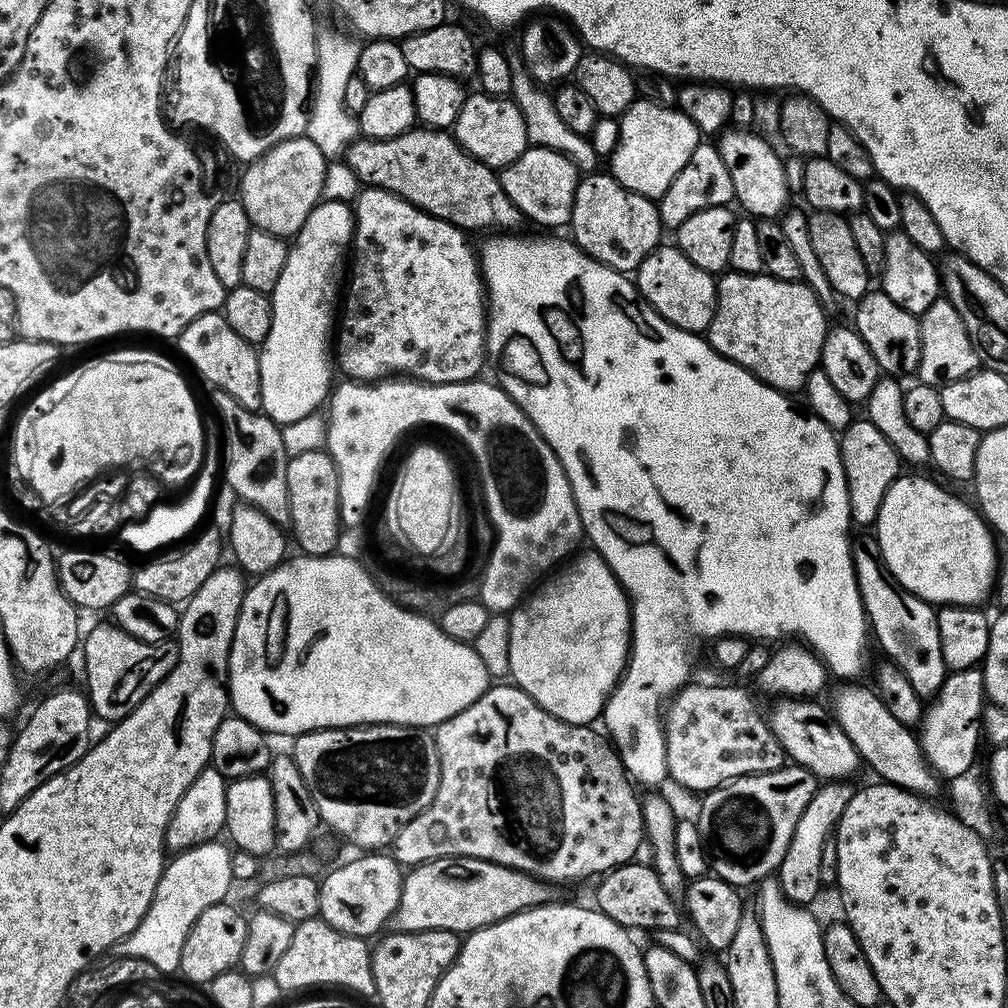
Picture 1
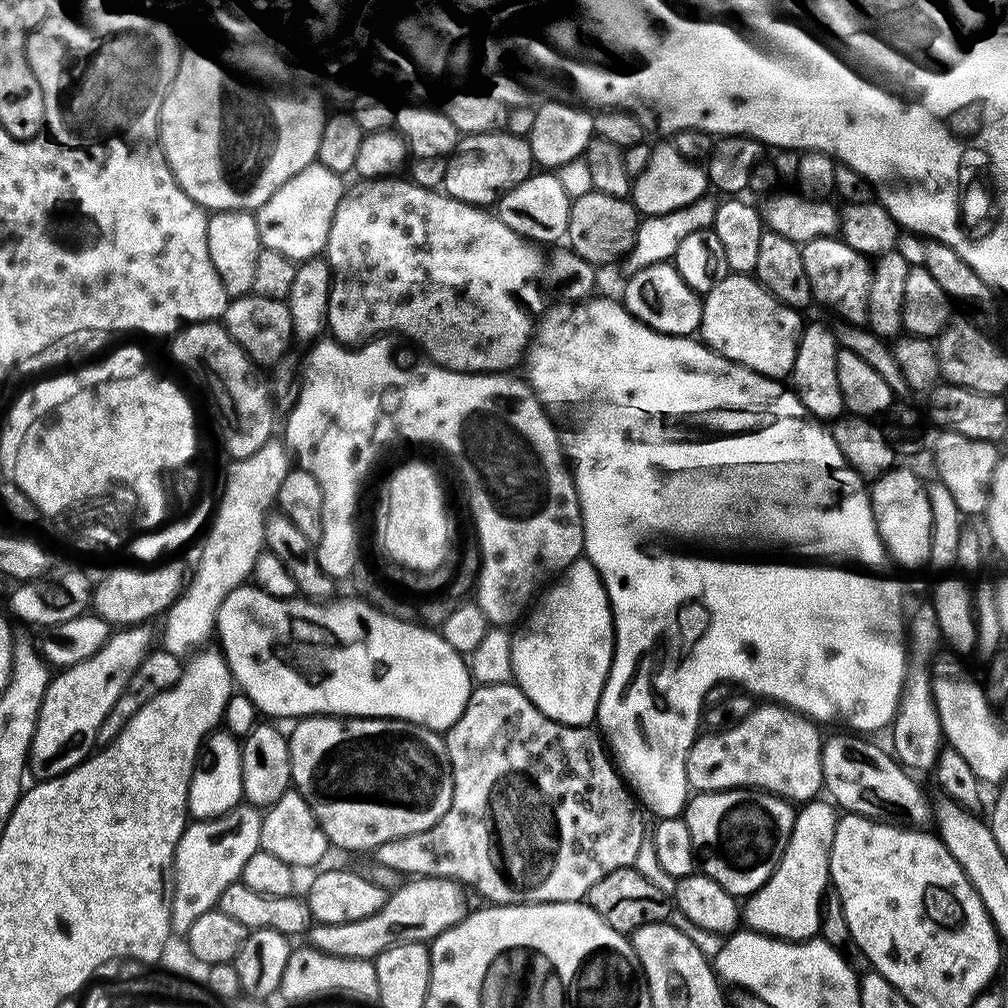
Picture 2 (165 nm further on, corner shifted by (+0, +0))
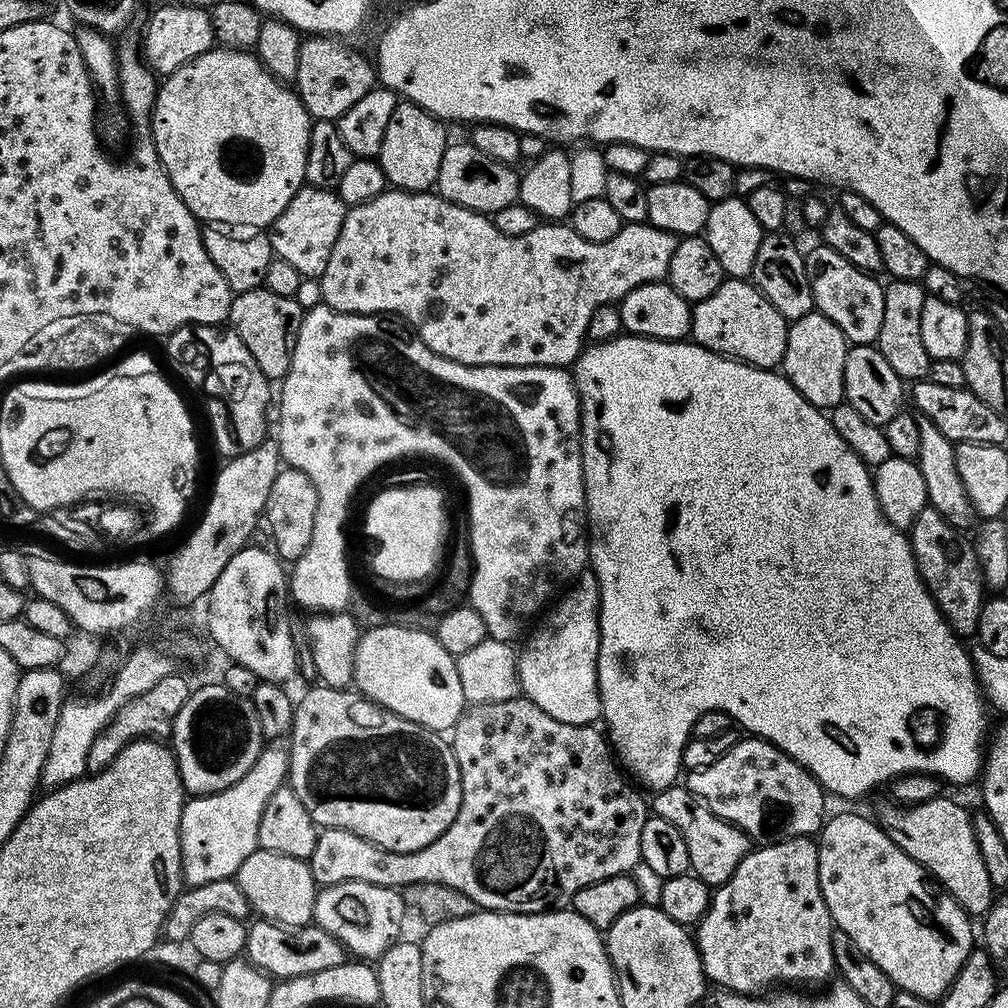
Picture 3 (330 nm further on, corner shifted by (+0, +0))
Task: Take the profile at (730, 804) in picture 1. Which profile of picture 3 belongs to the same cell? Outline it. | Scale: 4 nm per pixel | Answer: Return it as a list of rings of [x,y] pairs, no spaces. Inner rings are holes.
[[[673,786],[661,788],[650,800],[653,813],[666,822],[672,822],[678,828],[678,834],[686,840],[688,862],[691,871],[699,876],[709,886],[719,886],[734,874],[738,862],[750,851],[750,837],[740,828],[735,828],[730,822],[718,818],[709,808],[698,806],[698,801],[687,787]]]

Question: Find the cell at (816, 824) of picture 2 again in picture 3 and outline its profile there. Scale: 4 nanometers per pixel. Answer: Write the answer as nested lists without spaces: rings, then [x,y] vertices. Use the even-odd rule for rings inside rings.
[[[795,836],[789,840],[777,840],[775,842],[765,843],[763,846],[757,847],[757,850],[750,850],[742,858],[742,862],[738,862],[738,866],[734,870],[732,877],[725,884],[719,885],[711,893],[708,909],[706,914],[695,925],[694,939],[696,947],[700,950],[700,961],[704,967],[705,977],[709,981],[712,980],[716,984],[721,984],[721,989],[730,992],[743,992],[745,994],[760,994],[771,984],[784,984],[780,986],[796,986],[792,984],[820,984],[828,975],[837,971],[835,952],[832,949],[832,932],[834,925],[832,923],[832,915],[826,906],[826,902],[822,898],[822,890],[818,882],[818,844],[815,839],[807,836]]]

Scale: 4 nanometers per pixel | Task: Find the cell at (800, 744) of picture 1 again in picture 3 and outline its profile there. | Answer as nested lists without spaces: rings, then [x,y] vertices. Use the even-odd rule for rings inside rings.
[[[939,794],[920,804],[907,806],[895,802],[880,804],[874,819],[884,829],[884,833],[910,859],[922,865],[925,872],[935,877],[940,887],[949,892],[965,910],[971,909],[971,904],[987,910],[992,907],[994,889],[975,840],[972,816],[969,810],[967,812],[962,805],[947,800],[945,796]]]

